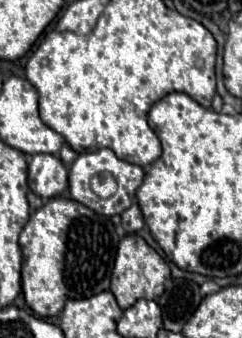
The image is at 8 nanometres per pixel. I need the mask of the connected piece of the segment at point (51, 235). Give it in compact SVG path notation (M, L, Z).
M51 198L25 224L19 236L23 252L21 286L27 306L51 318L63 310L63 304L73 298L89 298L109 290L109 278L115 262L119 236L113 222L71 198Z

